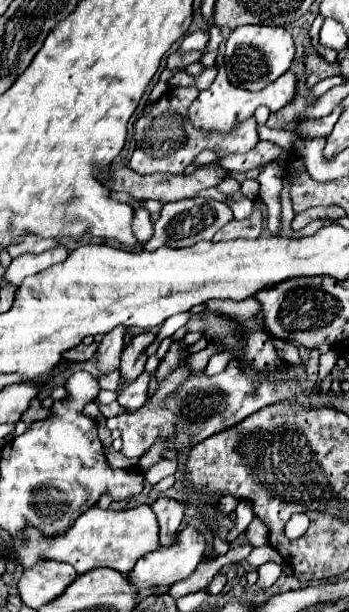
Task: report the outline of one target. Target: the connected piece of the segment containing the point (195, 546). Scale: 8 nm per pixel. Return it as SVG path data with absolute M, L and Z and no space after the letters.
M185 527L183 533L177 535L177 543L169 549L157 549L155 553L149 553L145 557L141 557L137 561L137 565L133 567L133 571L127 575L129 583L133 585L133 589L141 591L141 589L147 589L151 585L173 585L185 577L189 577L195 567L201 563L203 559L203 553L205 553L205 539L199 531L195 531L193 527Z

